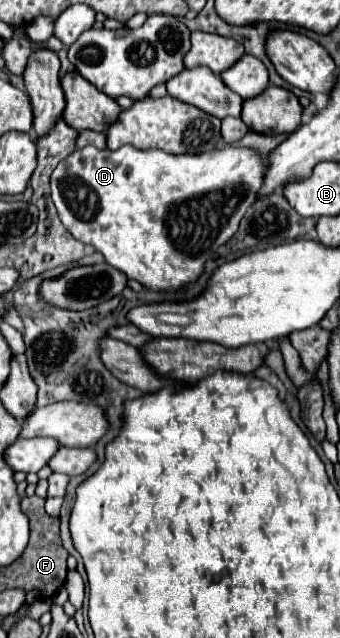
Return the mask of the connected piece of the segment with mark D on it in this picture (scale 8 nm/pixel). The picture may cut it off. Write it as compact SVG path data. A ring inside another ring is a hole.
M86 147L80 151L74 151L70 157L66 157L66 161L58 163L58 167L52 171L50 177L50 187L52 187L52 201L58 209L60 221L66 225L66 229L82 243L94 245L96 251L100 251L106 259L108 265L116 267L118 271L122 271L128 279L136 279L138 283L142 283L146 289L162 293L162 291L182 291L186 289L186 285L194 283L202 271L204 265L210 257L214 257L214 253L218 251L218 247L222 243L226 243L236 231L238 231L238 223L242 219L242 215L246 213L246 209L256 201L258 191L264 183L264 175L266 175L266 157L262 157L258 151L248 149L248 147L224 147L224 149L212 149L200 155L170 155L166 151L158 151L158 149L148 149L148 151L140 151L136 147L120 147L116 151L110 149L94 149L94 147Z

